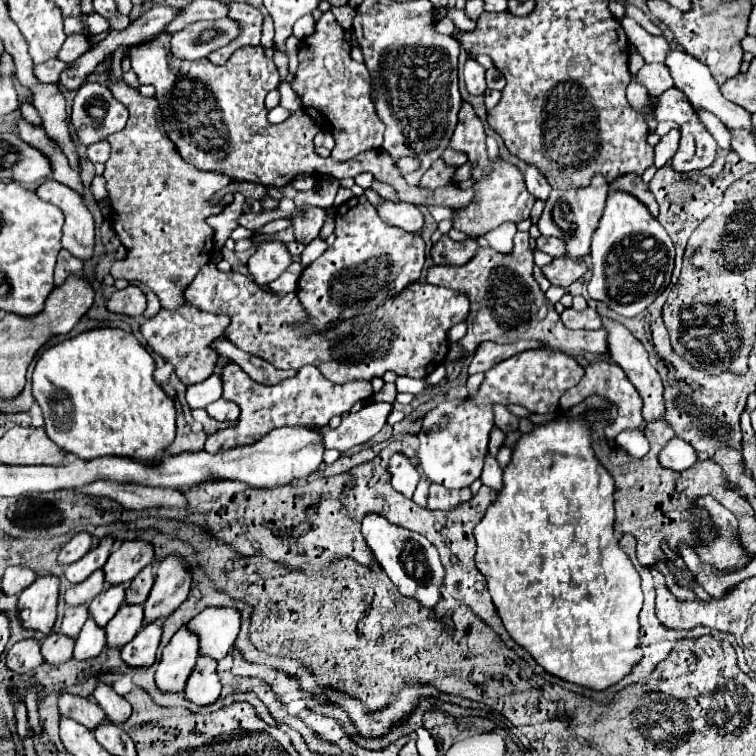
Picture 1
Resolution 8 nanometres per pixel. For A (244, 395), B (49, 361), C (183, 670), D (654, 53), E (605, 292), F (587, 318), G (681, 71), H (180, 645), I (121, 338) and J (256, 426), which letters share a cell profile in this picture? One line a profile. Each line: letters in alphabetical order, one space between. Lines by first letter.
A J
B I
C H
D
E
F
G

